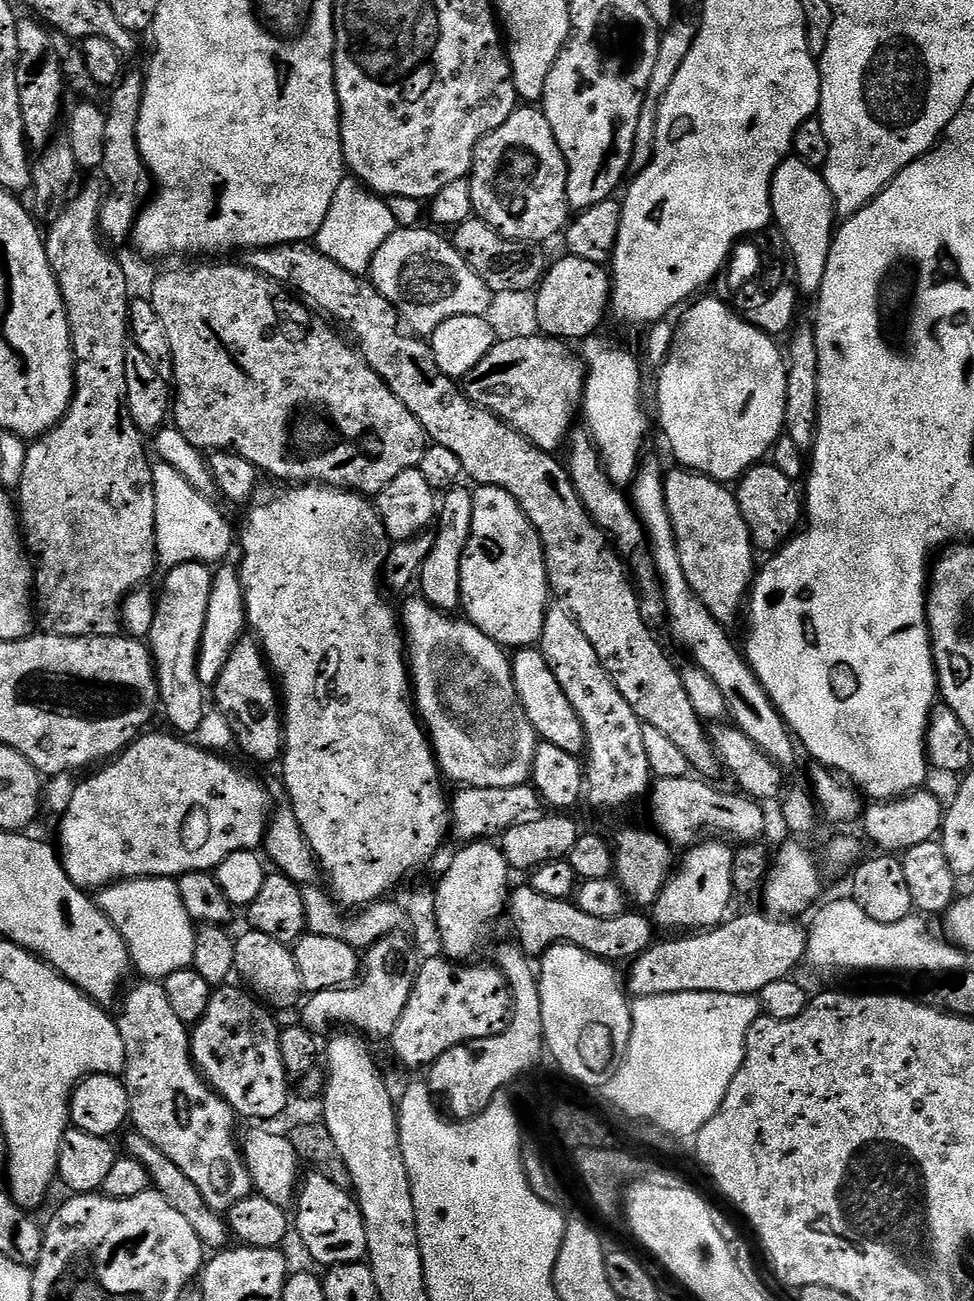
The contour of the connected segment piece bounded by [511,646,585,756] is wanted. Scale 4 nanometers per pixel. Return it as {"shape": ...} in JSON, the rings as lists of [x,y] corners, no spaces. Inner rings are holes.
{"shape":[[[539,647],[521,648],[511,657],[512,677],[518,690],[518,698],[522,702],[522,710],[526,710],[526,718],[530,726],[534,726],[537,737],[545,744],[559,746],[570,754],[580,756],[585,751],[584,728],[580,724],[578,714],[574,714],[574,706],[570,706],[570,698],[562,694],[558,686],[558,678],[554,678],[546,658]]]}

